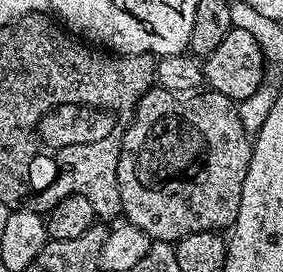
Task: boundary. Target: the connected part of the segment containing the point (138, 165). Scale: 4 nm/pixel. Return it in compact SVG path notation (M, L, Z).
M158 87L151 88L139 100L139 105L135 108L135 117L132 118L131 125L125 131L121 151L117 159L117 187L121 191L122 216L125 218L126 224L141 227L141 231L145 231L145 235L149 235L152 241L168 243L178 243L185 235L193 235L194 233L214 233L230 230L235 224L237 211L241 207L241 191L245 187L245 175L249 171L252 144L252 138L245 131L245 127L241 127L238 104L230 101L225 95L214 91L200 91L189 94L170 93Z

